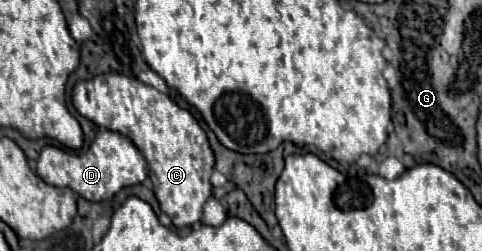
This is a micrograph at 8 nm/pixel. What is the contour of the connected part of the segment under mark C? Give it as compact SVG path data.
M116 72L110 74L100 74L92 80L82 80L76 84L74 94L72 94L72 104L74 108L88 120L92 120L96 126L118 132L134 142L134 146L144 154L148 162L148 176L154 184L154 194L160 202L160 208L164 214L170 216L172 224L178 228L194 226L202 218L202 206L204 202L212 196L212 186L210 186L210 174L214 168L214 154L210 150L208 138L204 130L198 126L196 118L180 108L168 94L146 86L138 82L136 78L128 78Z

